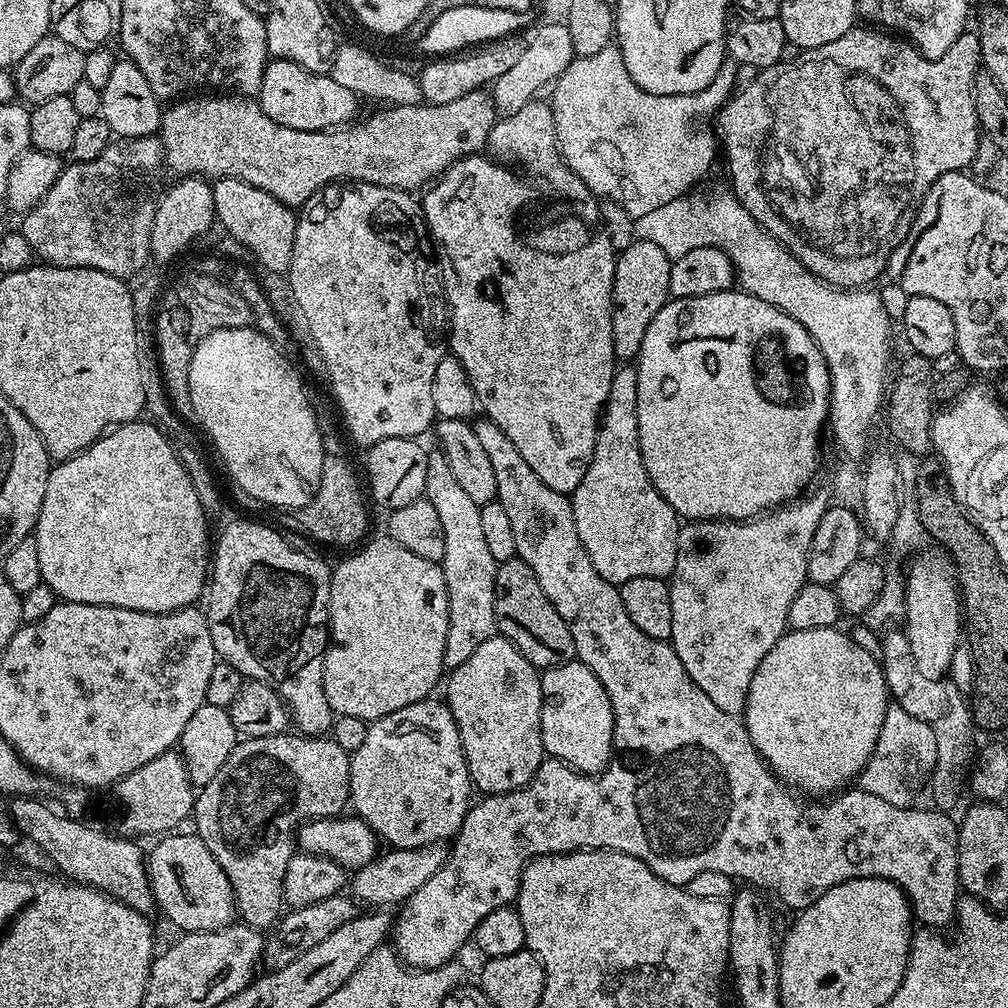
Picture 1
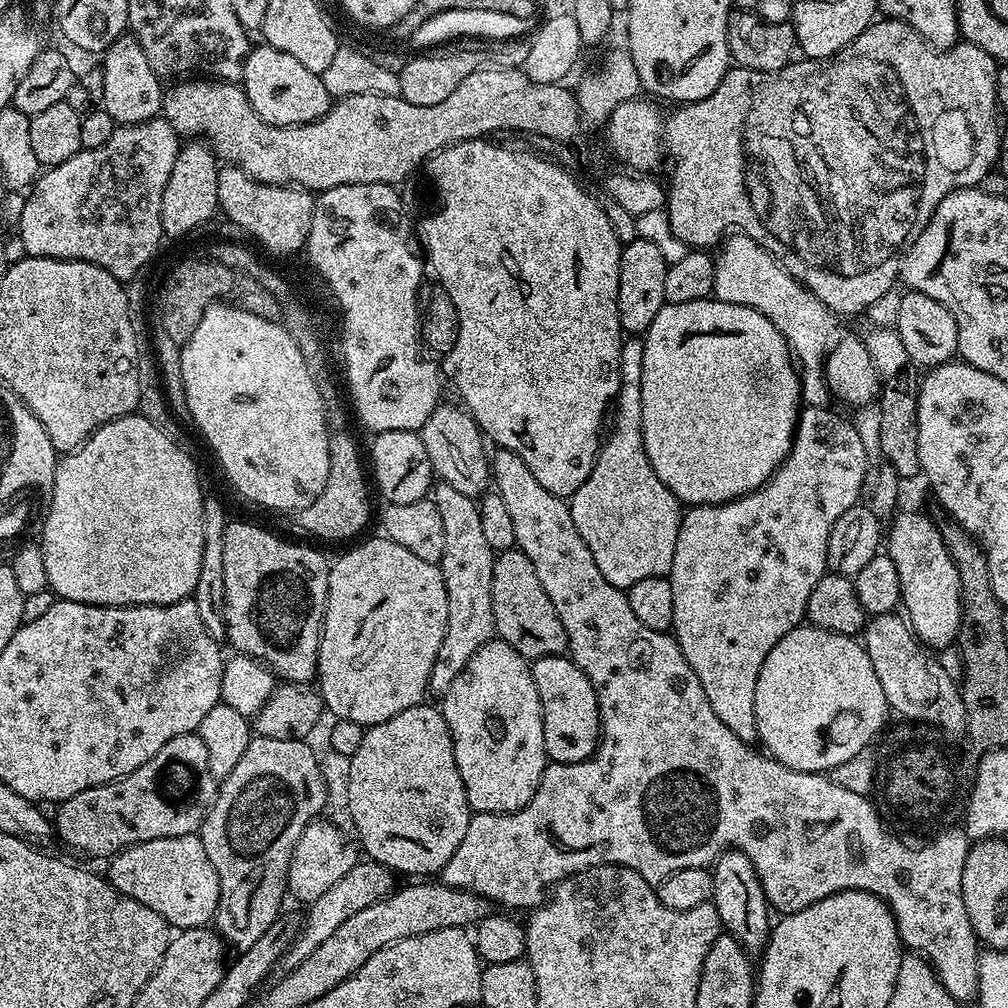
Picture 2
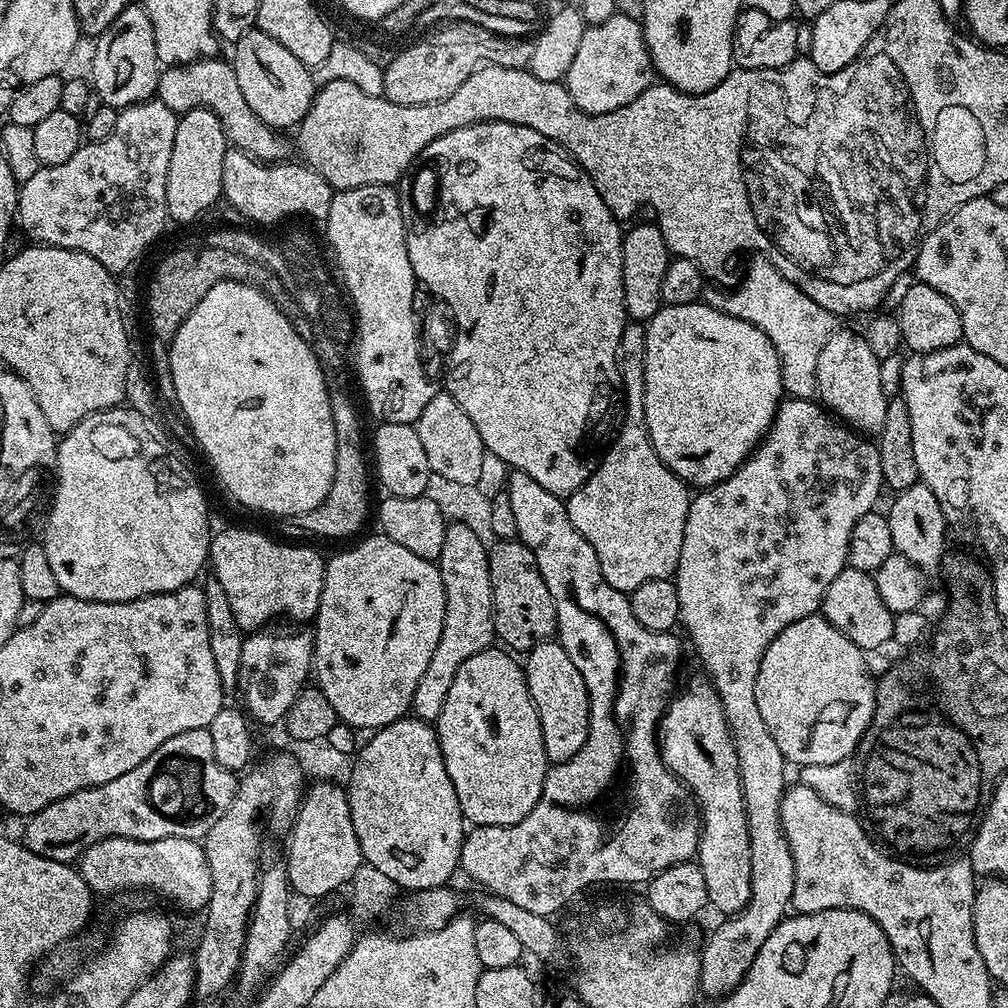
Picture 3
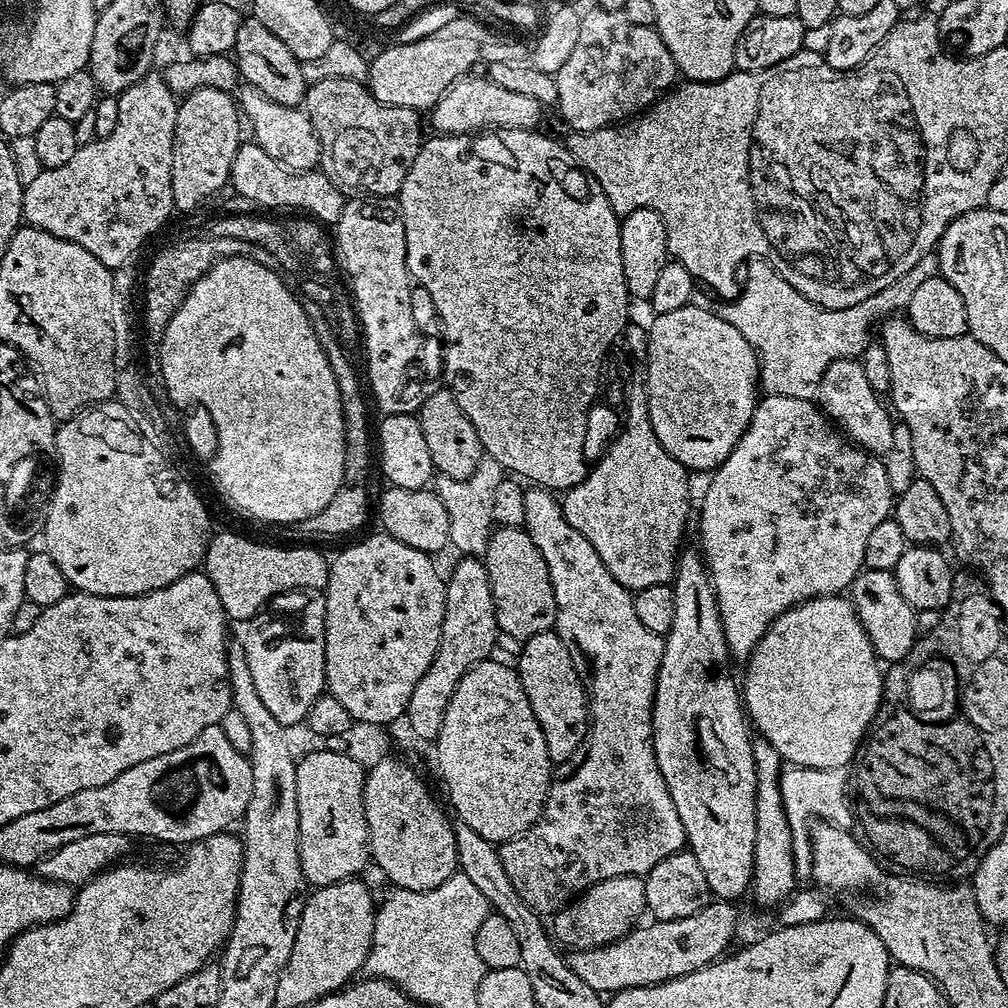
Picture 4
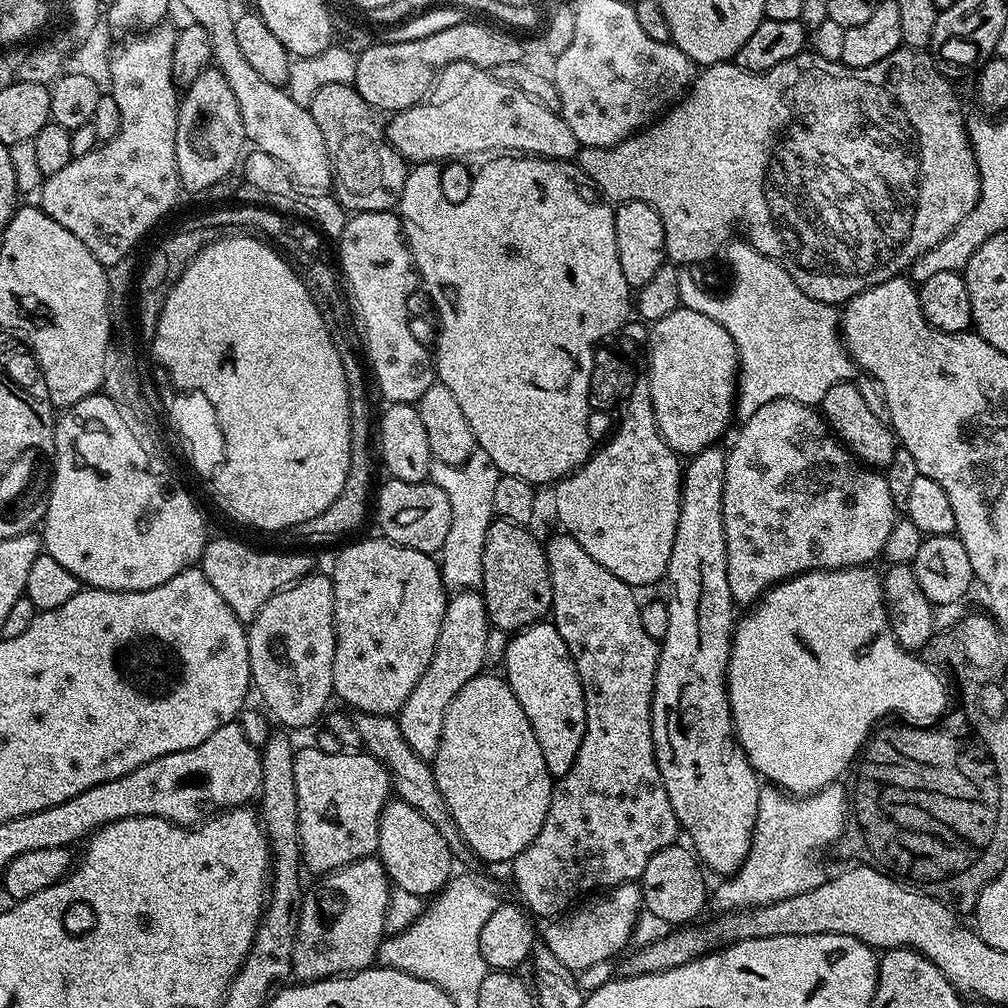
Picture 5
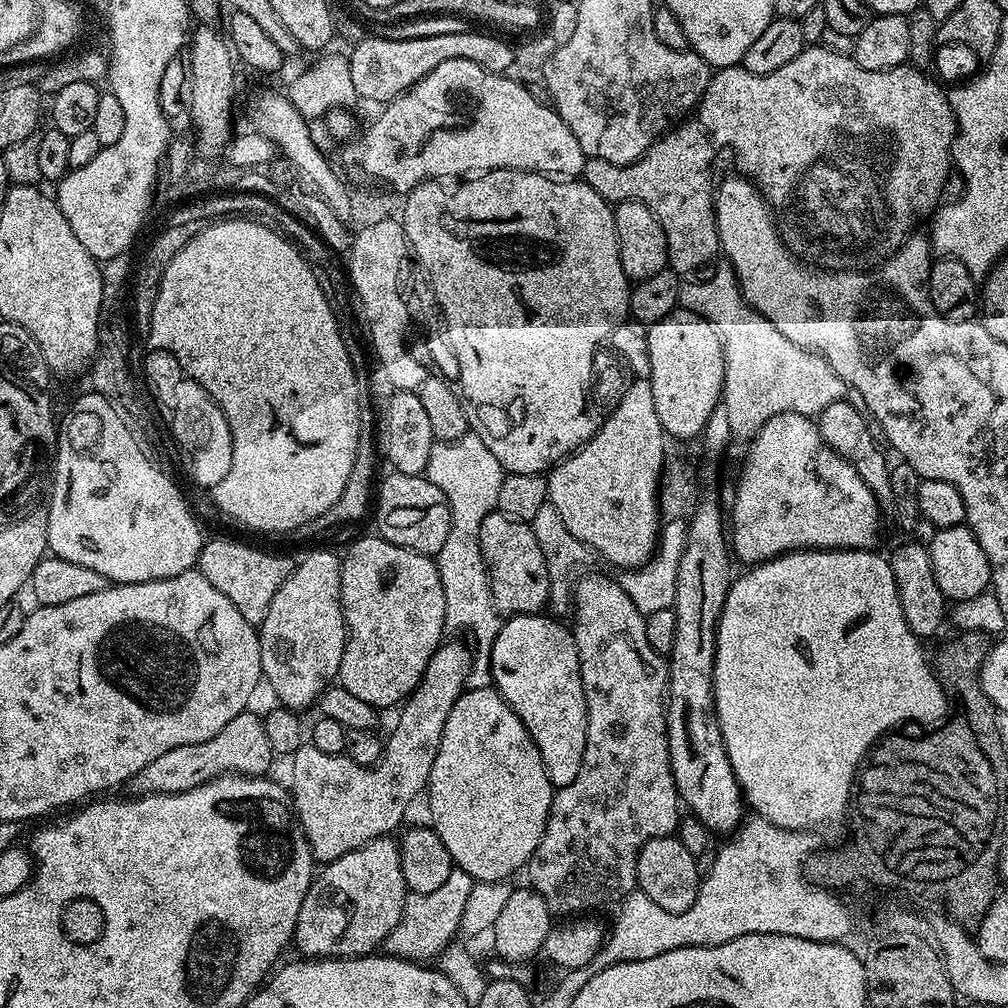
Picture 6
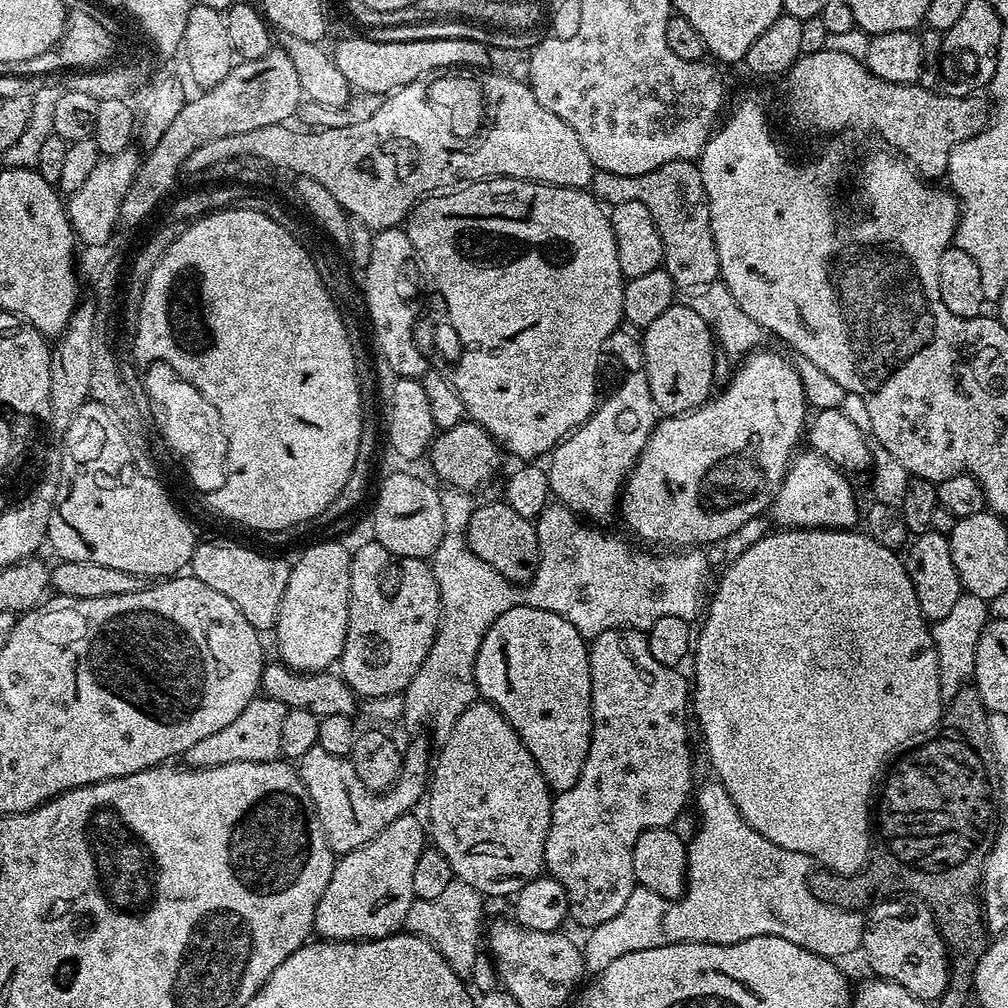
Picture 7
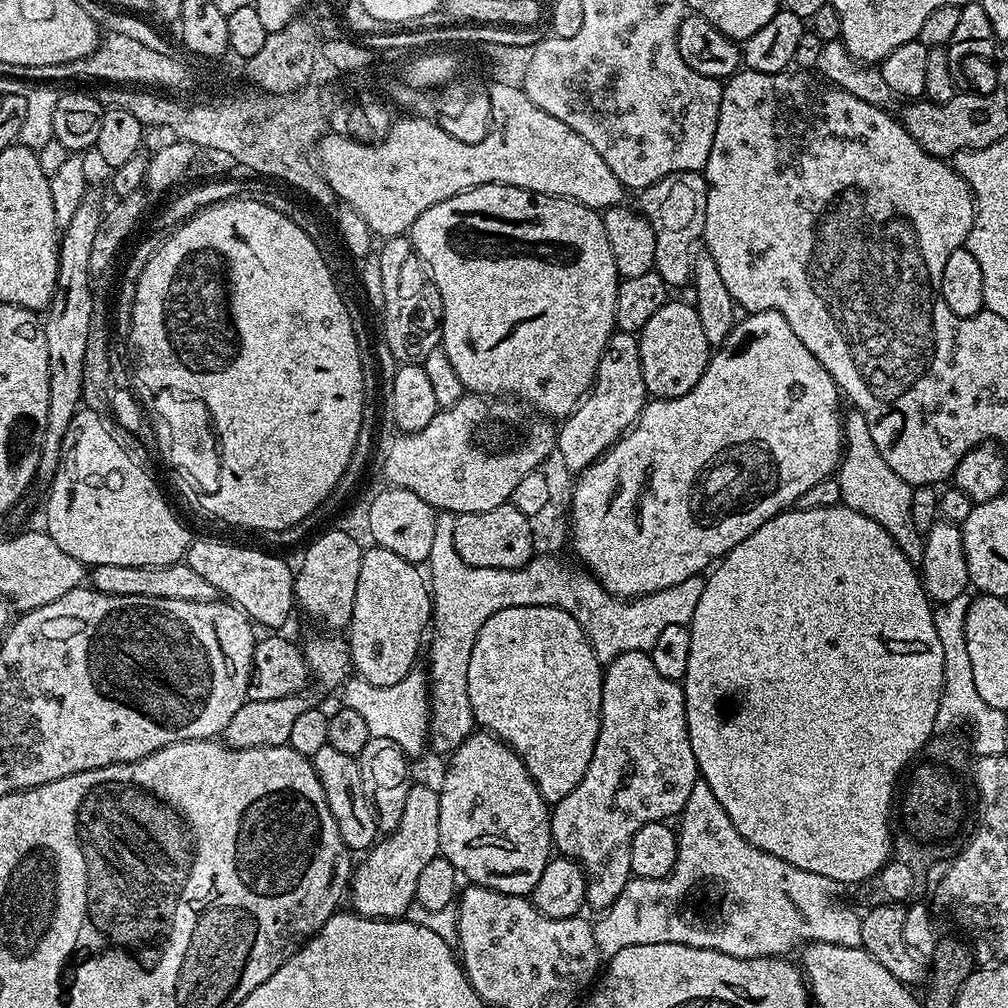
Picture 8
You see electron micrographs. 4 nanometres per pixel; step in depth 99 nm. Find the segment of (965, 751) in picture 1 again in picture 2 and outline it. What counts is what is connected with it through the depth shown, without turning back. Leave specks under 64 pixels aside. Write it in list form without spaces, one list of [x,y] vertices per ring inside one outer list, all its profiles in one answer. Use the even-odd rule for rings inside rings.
[[[887,612],[871,617],[865,623],[862,643],[894,714],[932,724],[948,734],[961,735],[967,729],[967,712],[959,683],[945,671],[941,661],[929,657],[901,613]]]

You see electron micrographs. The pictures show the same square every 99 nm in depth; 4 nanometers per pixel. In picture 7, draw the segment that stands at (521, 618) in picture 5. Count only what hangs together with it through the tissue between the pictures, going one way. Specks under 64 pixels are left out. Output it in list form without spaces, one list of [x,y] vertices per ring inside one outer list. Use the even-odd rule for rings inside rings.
[[[503,502],[481,503],[466,521],[468,548],[482,562],[486,562],[498,574],[502,574],[511,584],[521,586],[528,583],[538,570],[540,561],[540,534],[533,521],[522,518],[515,510]]]

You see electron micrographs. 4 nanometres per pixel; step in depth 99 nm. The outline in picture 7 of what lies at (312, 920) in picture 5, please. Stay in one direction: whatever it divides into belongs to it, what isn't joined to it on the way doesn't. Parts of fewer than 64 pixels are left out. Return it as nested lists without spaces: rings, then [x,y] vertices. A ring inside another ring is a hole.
[[[412,814],[400,816],[369,844],[343,853],[335,861],[330,882],[316,907],[314,932],[317,937],[381,940],[401,931],[414,901],[414,866],[426,847],[425,825],[420,825],[414,817]]]

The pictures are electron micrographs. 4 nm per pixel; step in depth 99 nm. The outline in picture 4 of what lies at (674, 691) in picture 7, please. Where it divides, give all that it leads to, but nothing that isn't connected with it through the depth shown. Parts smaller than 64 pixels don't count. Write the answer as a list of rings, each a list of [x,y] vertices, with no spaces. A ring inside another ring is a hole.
[[[525,487],[522,527],[530,534],[534,546],[538,546],[538,554],[542,554],[546,570],[550,570],[556,603],[554,631],[562,638],[574,658],[579,658],[582,664],[584,659],[588,733],[578,750],[574,750],[574,754],[570,754],[570,758],[566,758],[566,762],[555,769],[554,779],[548,785],[544,809],[536,823],[531,824],[522,835],[507,840],[498,848],[502,866],[506,866],[506,875],[510,882],[514,882],[514,890],[518,890],[520,897],[541,914],[559,912],[581,893],[604,879],[618,875],[645,877],[650,870],[654,870],[654,866],[658,866],[658,862],[662,862],[662,858],[670,858],[670,854],[681,851],[686,844],[682,818],[678,818],[678,810],[674,810],[674,798],[670,798],[670,790],[666,790],[666,782],[658,770],[652,745],[652,704],[648,701],[648,692],[656,692],[665,637],[642,626],[638,614],[634,614],[633,593],[623,588],[614,574],[602,566],[602,558],[598,558],[594,546],[590,546],[590,542],[586,542],[586,538],[582,538],[582,534],[578,534],[570,522],[566,522],[563,503],[552,496],[555,495],[549,489]],[[636,686],[644,688],[636,690]],[[620,714],[630,720],[630,724],[624,726],[626,742],[618,740],[622,726],[614,722]],[[620,748],[626,748],[624,756],[618,752]],[[608,750],[612,750],[612,754]]]

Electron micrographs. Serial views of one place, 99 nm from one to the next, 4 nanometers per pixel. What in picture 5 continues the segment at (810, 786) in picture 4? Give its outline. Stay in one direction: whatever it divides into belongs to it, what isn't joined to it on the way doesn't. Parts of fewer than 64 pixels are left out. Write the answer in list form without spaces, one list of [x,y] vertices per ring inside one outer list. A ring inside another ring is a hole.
[[[843,783],[827,784],[819,792],[793,798],[775,786],[764,786],[758,798],[756,829],[752,831],[752,845],[748,856],[734,875],[714,888],[717,909],[739,910],[754,908],[782,898],[794,898],[806,890],[822,886],[826,871],[820,865],[820,855],[827,844],[841,839],[850,800]]]

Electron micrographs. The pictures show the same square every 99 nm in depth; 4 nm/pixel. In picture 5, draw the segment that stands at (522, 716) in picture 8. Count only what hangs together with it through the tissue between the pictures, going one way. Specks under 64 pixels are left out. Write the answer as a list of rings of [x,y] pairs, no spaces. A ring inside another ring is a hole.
[[[541,622],[532,624],[529,628],[522,628],[509,640],[512,641],[504,648],[502,675],[514,690],[514,698],[518,698],[522,710],[526,710],[526,718],[530,718],[534,738],[538,738],[538,746],[542,746],[542,759],[546,761],[546,770],[550,770],[553,778],[565,776],[570,766],[574,766],[574,758],[578,758],[578,746],[582,746],[582,738],[586,734],[584,691],[570,650],[566,642],[562,642],[562,634],[558,634],[555,624],[551,622]]]

